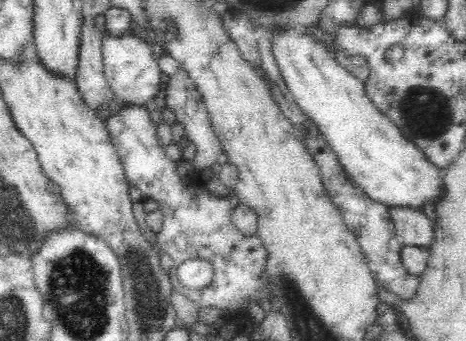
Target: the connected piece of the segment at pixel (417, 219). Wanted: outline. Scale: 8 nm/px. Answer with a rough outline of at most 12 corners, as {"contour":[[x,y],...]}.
{"contour":[[391,208],[403,246],[430,248],[435,225],[423,211]]}

